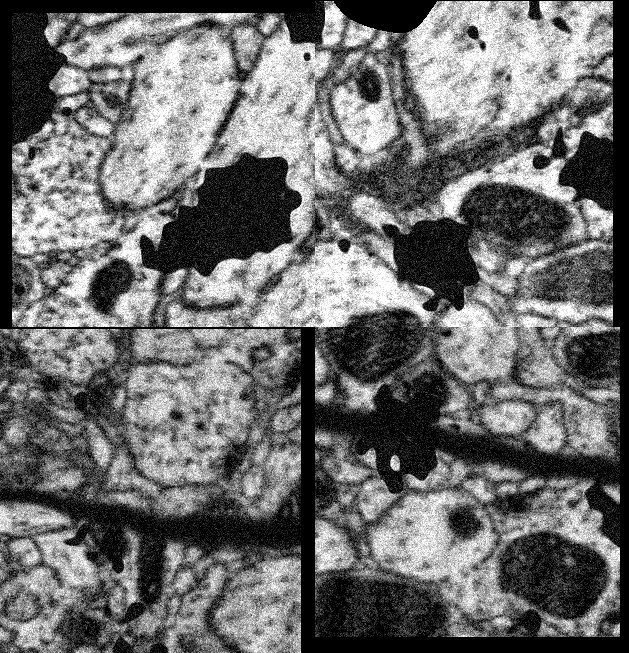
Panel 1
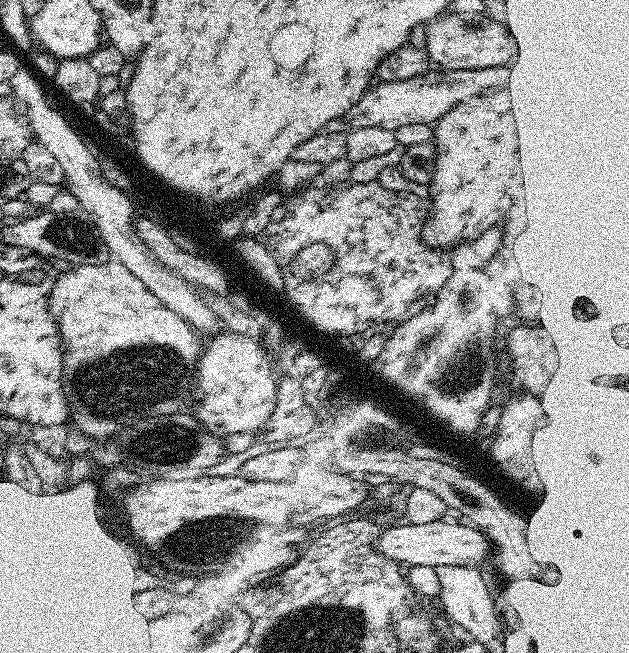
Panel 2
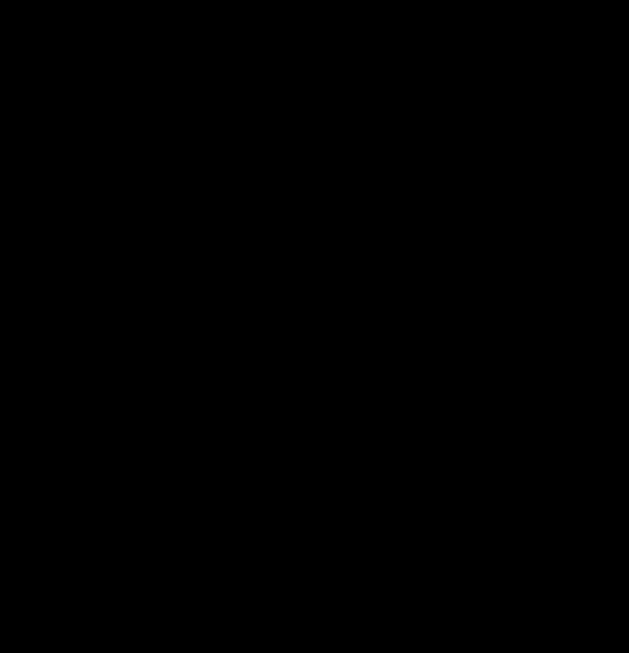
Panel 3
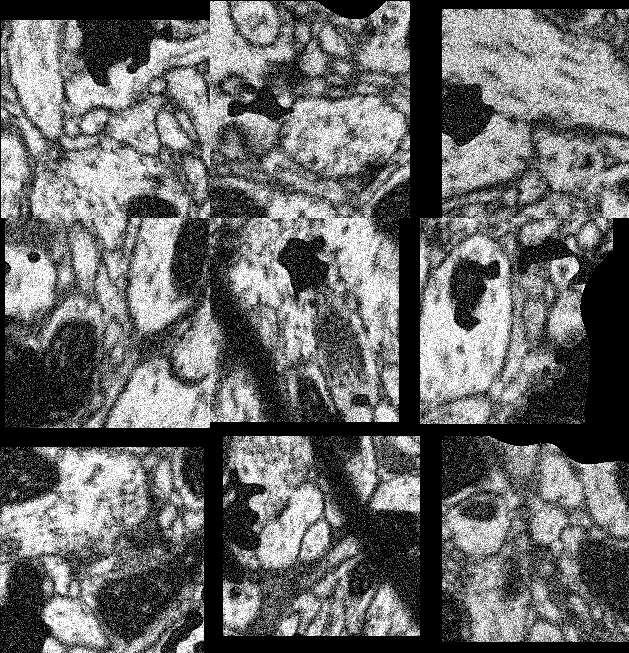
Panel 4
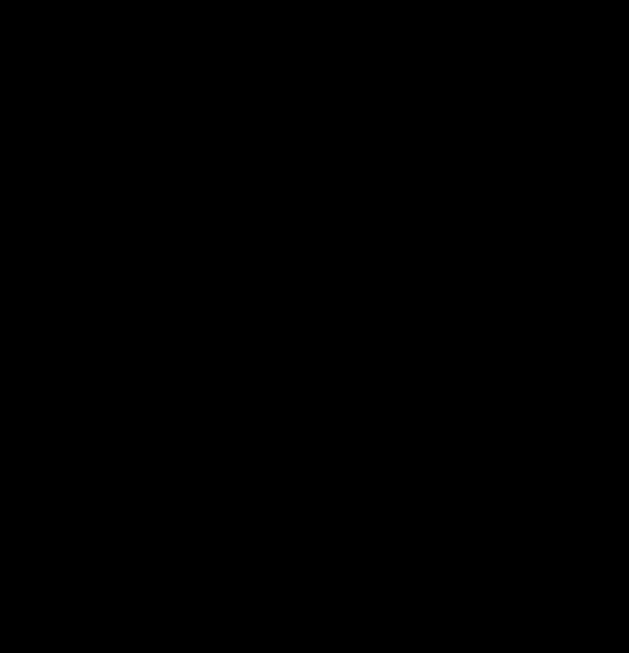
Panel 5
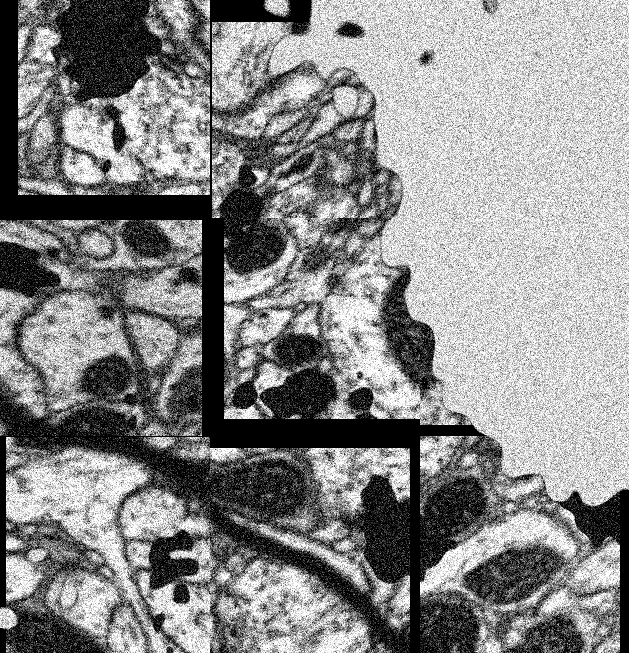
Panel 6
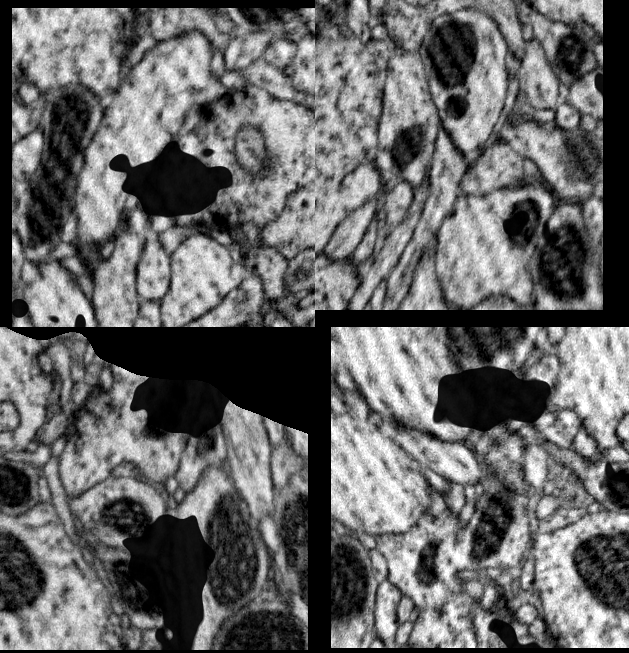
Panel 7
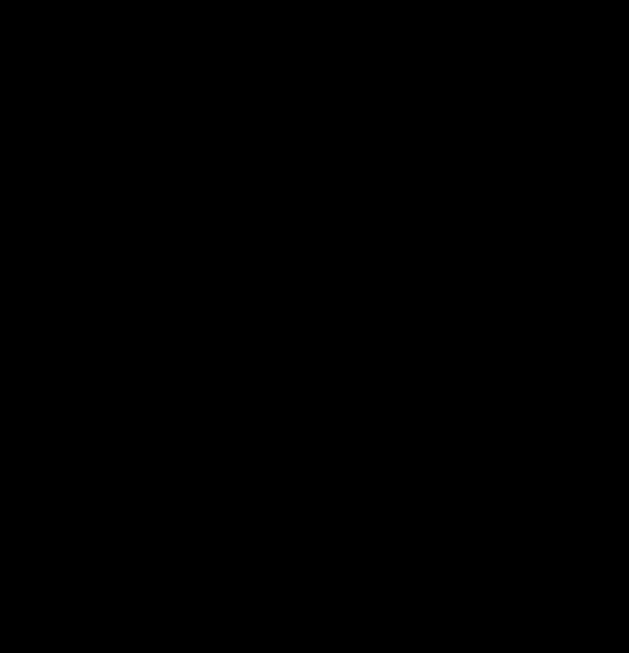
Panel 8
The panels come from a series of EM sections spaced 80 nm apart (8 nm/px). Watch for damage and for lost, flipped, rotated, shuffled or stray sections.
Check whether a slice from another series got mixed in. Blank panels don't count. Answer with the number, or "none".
none

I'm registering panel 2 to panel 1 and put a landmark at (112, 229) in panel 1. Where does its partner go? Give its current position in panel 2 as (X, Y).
(425, 289)

